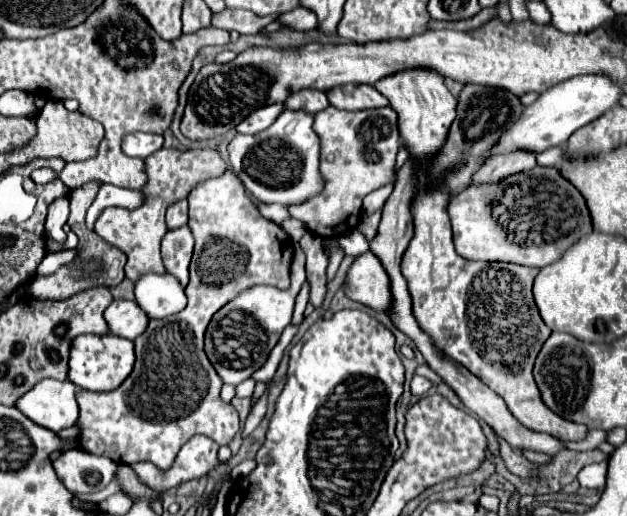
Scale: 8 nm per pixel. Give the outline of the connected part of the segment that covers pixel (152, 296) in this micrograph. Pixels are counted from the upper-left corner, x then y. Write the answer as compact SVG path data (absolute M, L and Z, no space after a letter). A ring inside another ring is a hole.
M143 275L135 283L135 297L139 307L151 319L165 319L179 313L187 305L183 287L173 275Z

